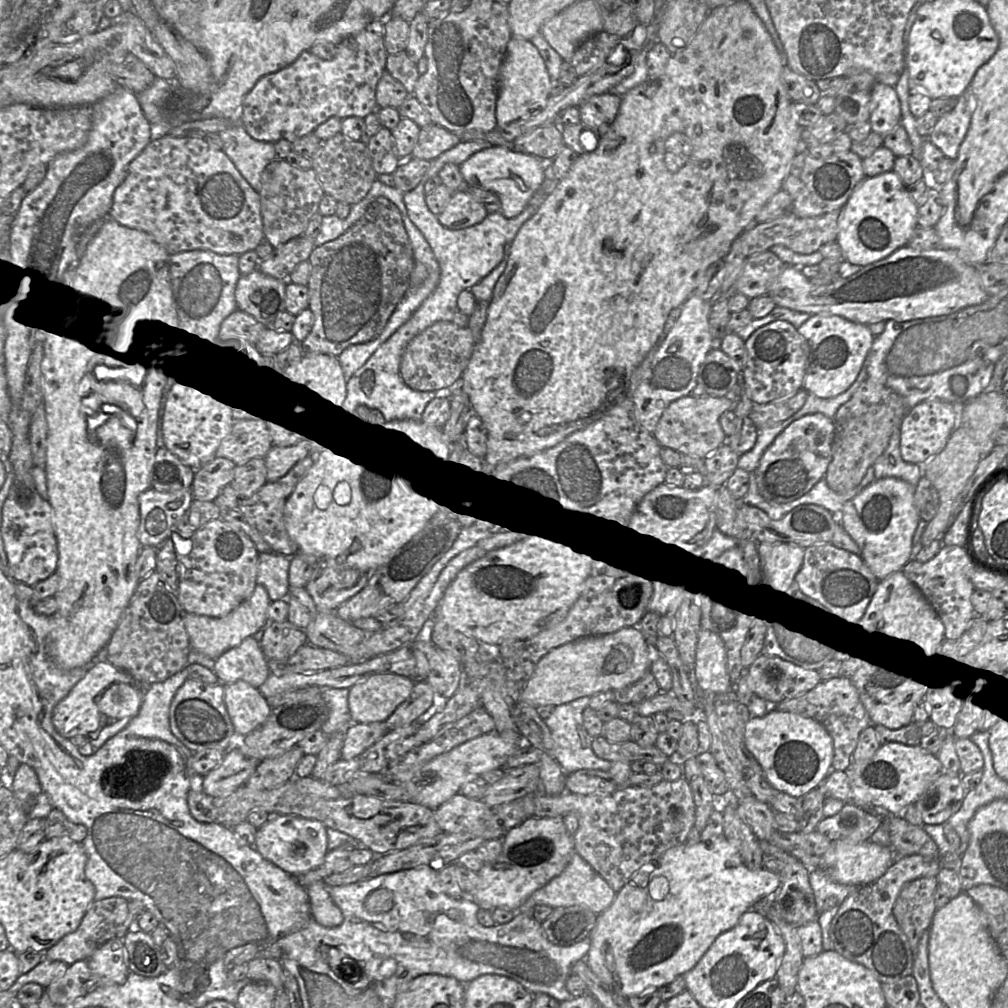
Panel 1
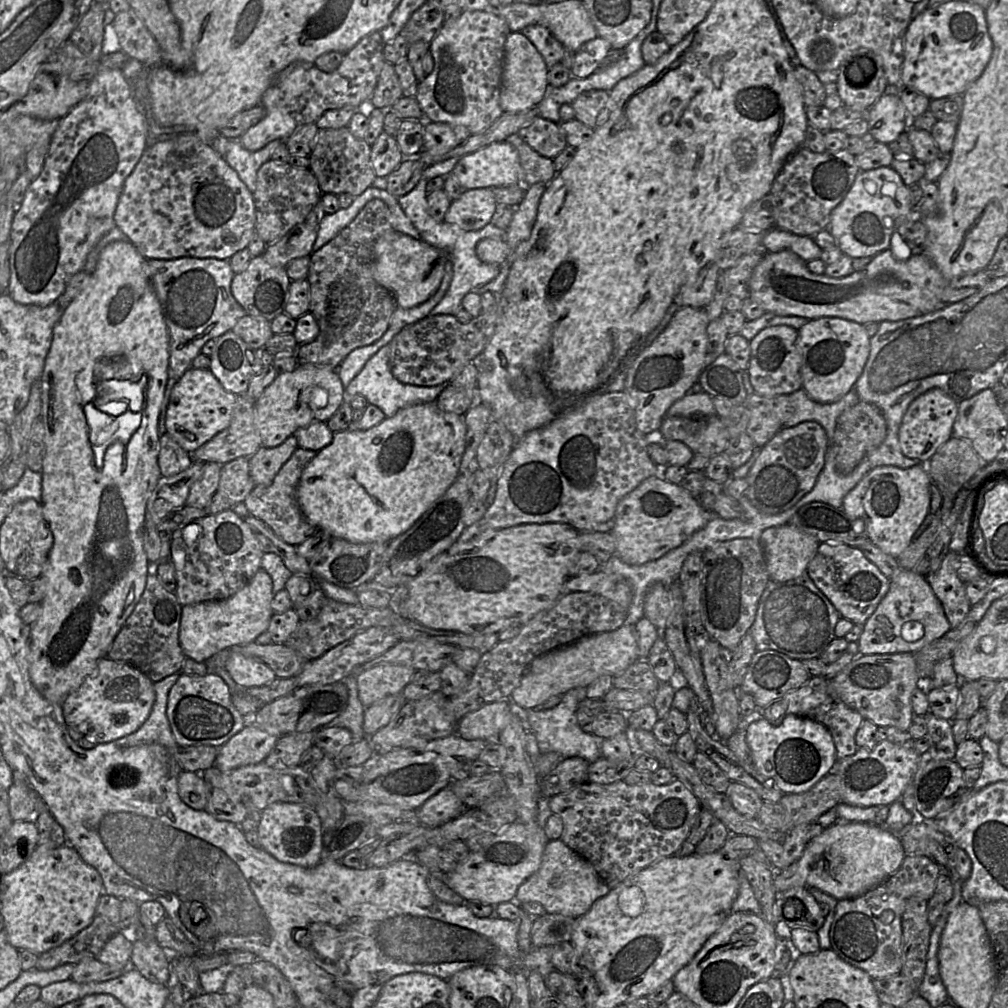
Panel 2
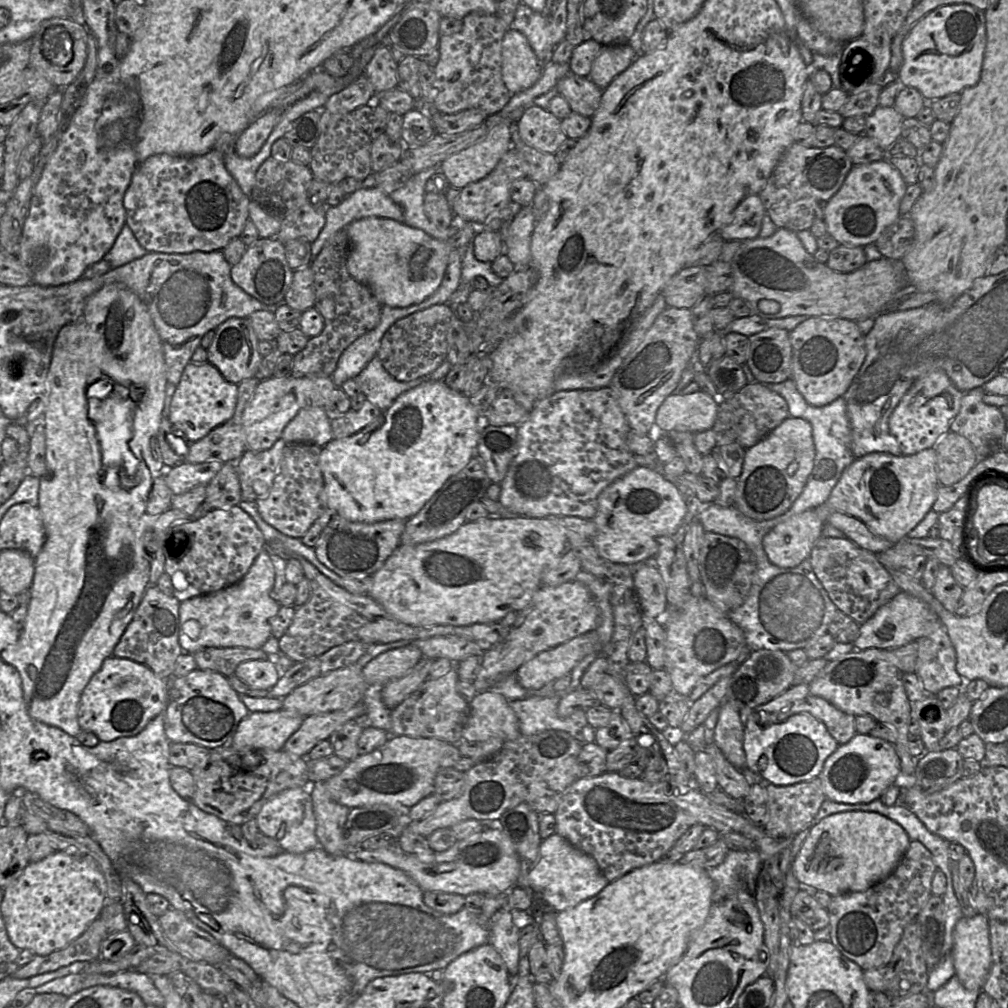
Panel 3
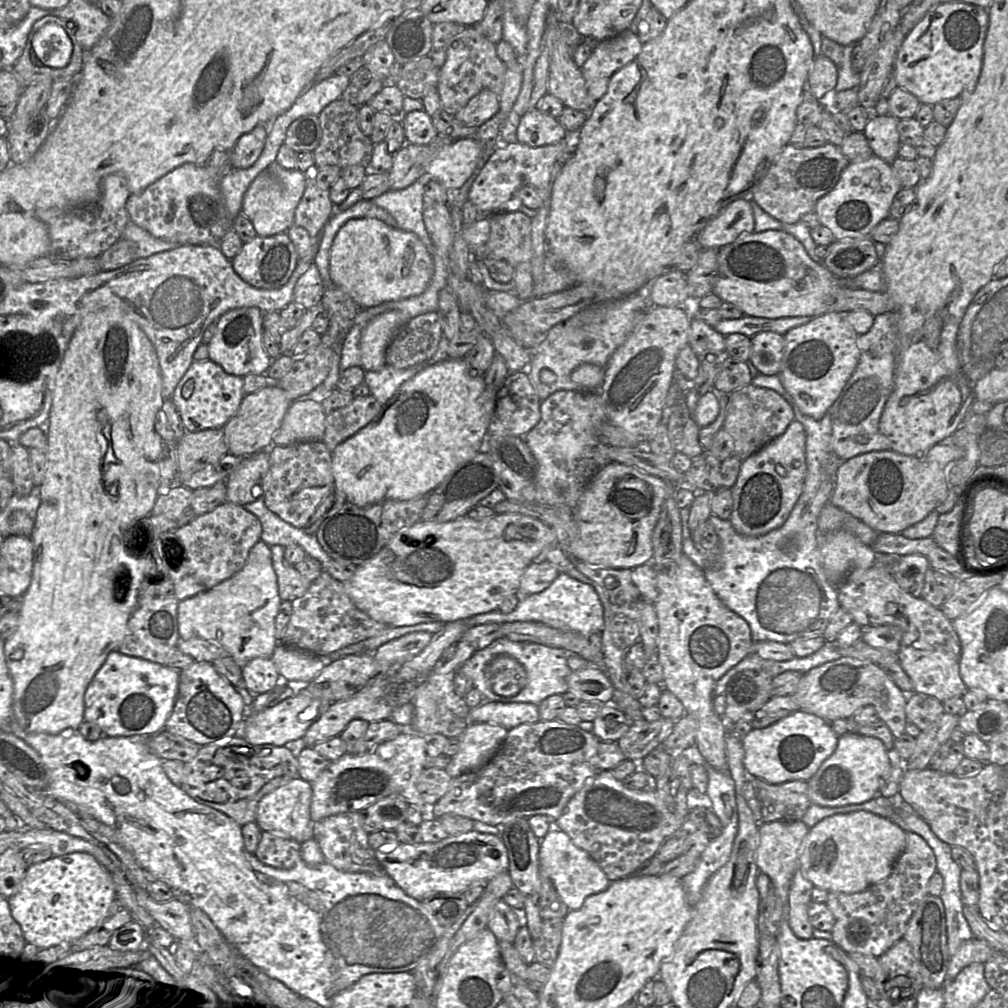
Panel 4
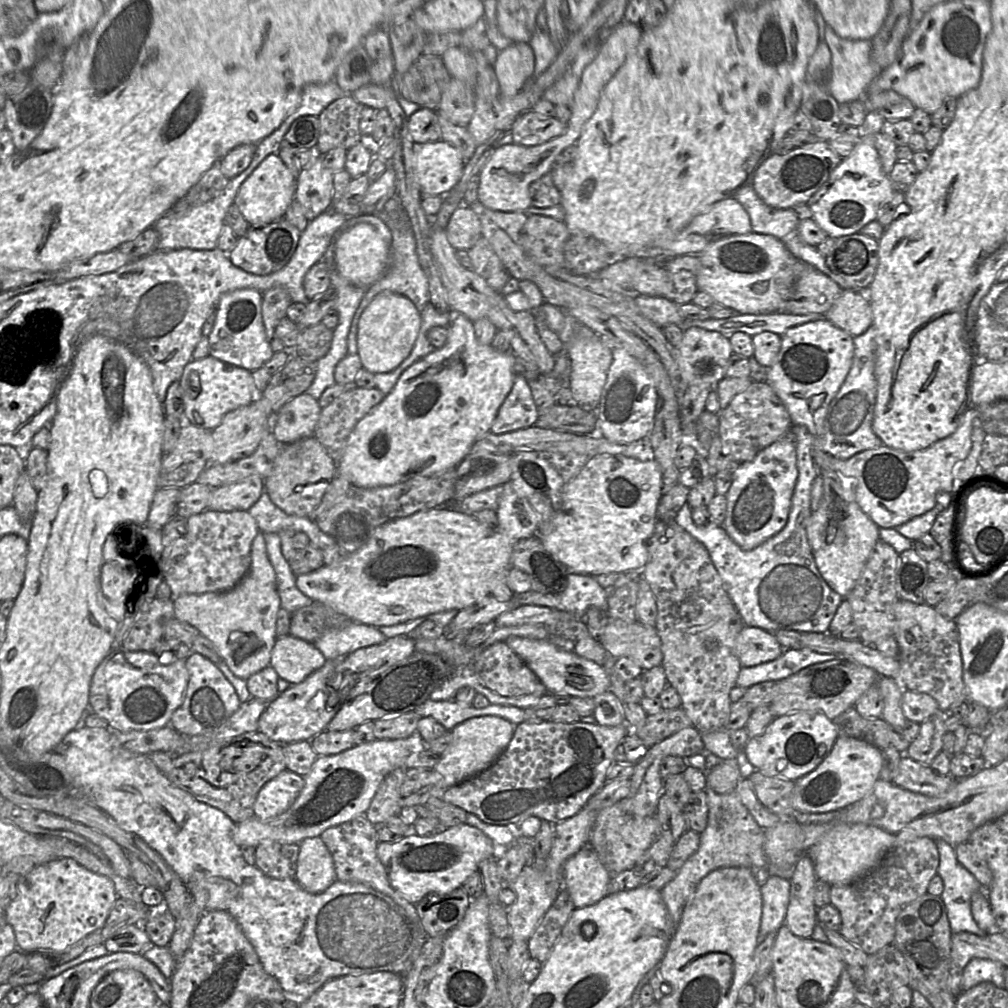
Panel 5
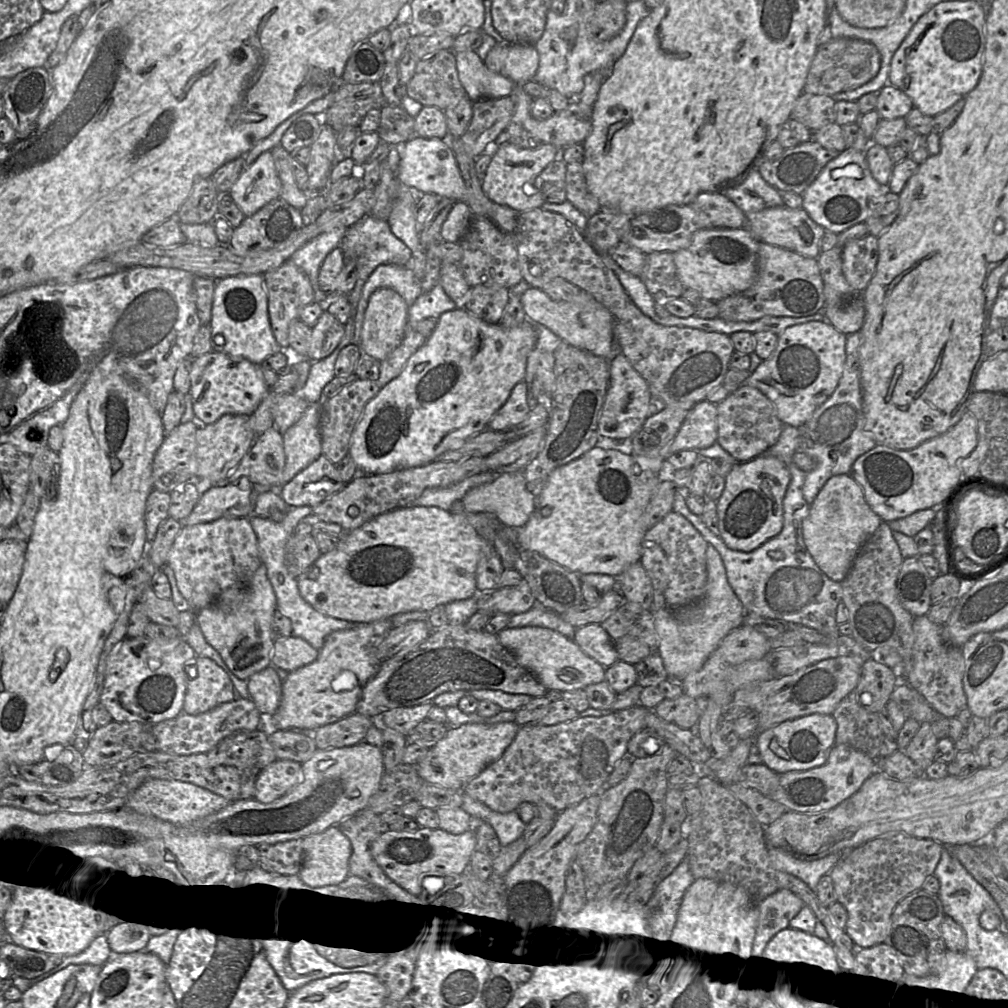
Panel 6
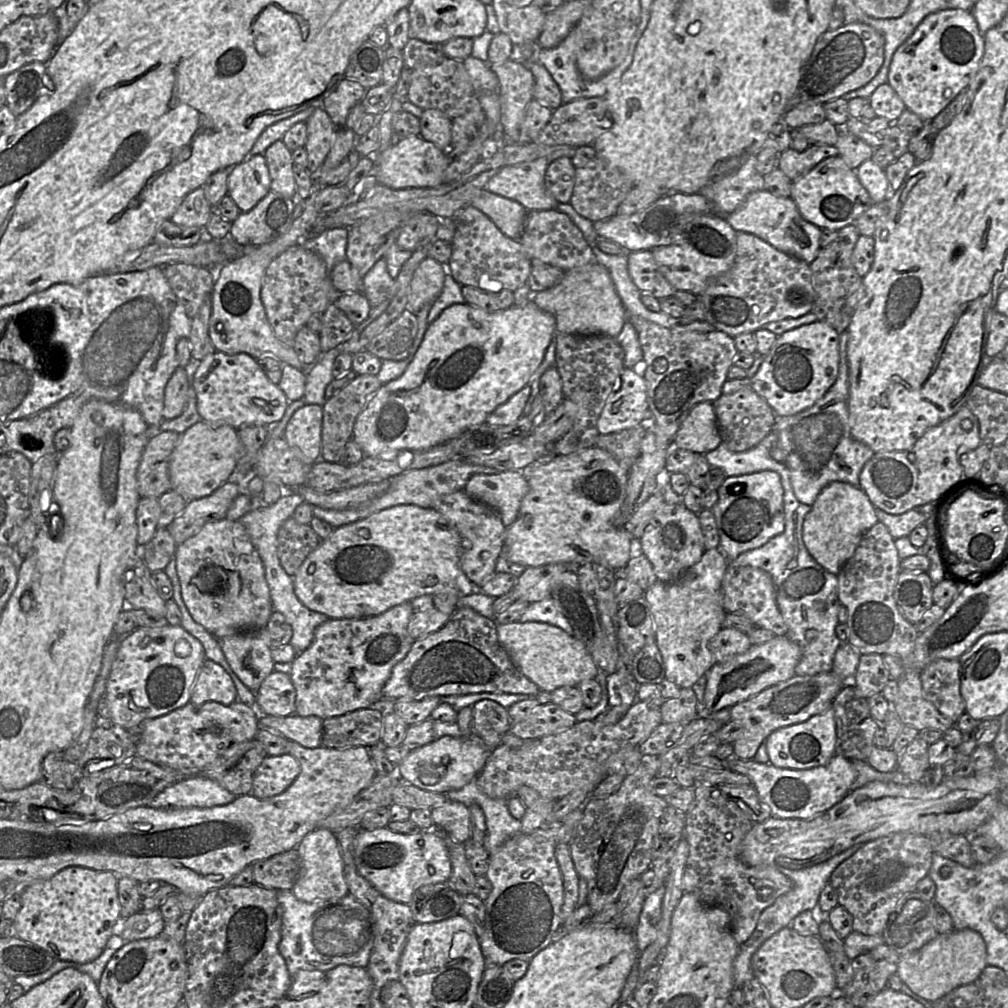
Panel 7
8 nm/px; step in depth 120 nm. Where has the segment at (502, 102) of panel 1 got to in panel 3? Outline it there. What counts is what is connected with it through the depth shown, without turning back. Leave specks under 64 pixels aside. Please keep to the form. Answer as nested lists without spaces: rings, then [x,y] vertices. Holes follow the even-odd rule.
[[[509,28],[502,40],[502,78],[509,92],[517,94],[531,88],[542,70],[525,35]]]

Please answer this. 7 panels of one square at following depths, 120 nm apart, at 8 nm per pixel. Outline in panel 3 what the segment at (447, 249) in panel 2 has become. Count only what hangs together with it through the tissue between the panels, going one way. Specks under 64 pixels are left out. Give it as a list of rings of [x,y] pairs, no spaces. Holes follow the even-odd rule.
[[[439,167],[429,168],[414,174],[406,184],[389,196],[399,205],[404,214],[404,224],[424,231],[437,240],[447,240],[457,231],[457,221],[451,226],[439,229],[426,216],[424,211],[425,186],[428,179],[439,171]],[[473,238],[466,246],[466,249],[461,256],[461,278],[460,289],[454,295],[450,304],[462,300],[466,296],[466,292],[471,288],[471,284],[478,276],[482,276],[486,279],[491,288],[495,288],[501,284],[502,278],[497,276],[491,267],[489,262],[481,262],[477,260],[473,253]]]

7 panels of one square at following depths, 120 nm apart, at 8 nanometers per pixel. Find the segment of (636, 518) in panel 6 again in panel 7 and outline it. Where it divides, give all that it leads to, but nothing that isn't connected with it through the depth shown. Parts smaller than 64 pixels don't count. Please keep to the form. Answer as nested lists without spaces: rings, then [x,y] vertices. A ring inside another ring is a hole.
[[[713,403],[695,405],[681,423],[674,438],[674,447],[706,454],[722,443]],[[596,446],[529,464],[522,470],[529,491],[521,502],[515,522],[507,528],[503,555],[526,568],[557,563],[575,564],[578,568],[591,562],[615,571],[623,570],[634,551],[639,550],[638,540],[611,523],[625,499],[628,473],[609,452]]]

